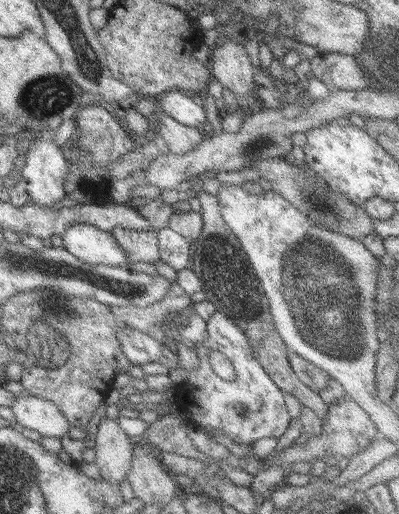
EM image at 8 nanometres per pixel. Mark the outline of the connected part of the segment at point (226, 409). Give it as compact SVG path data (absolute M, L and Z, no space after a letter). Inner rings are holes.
M216 311L207 320L208 336L206 340L196 343L196 350L198 356L198 366L196 370L188 372L186 380L182 383L186 383L186 389L188 389L188 397L192 395L194 397L194 405L188 407L188 420L187 423L190 426L198 427L206 433L211 439L211 432L220 432L232 438L236 443L242 445L251 445L262 439L262 437L282 437L290 425L292 418L286 410L286 404L284 403L284 397L282 396L282 390L280 390L274 381L270 380L268 373L262 369L262 365L258 363L257 357L253 354L248 336L244 333L242 328L238 327L237 323L230 320L228 316L220 311ZM210 351L221 351L227 356L232 365L234 366L234 373L236 377L232 381L225 381L214 373L209 363Z

